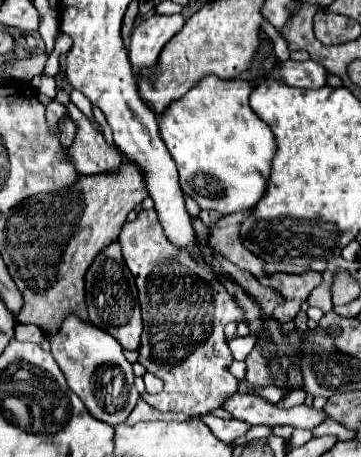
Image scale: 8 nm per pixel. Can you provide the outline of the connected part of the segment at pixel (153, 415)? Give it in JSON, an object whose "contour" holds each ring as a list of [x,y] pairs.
{"contour":[[[138,401],[138,405],[134,407],[134,411],[128,415],[128,419],[124,421],[126,425],[134,425],[138,421],[158,421],[158,419],[168,419],[168,421],[182,421],[182,419],[188,419],[188,415],[184,413],[162,413],[158,409],[154,409],[152,405],[148,405],[146,401]]]}

